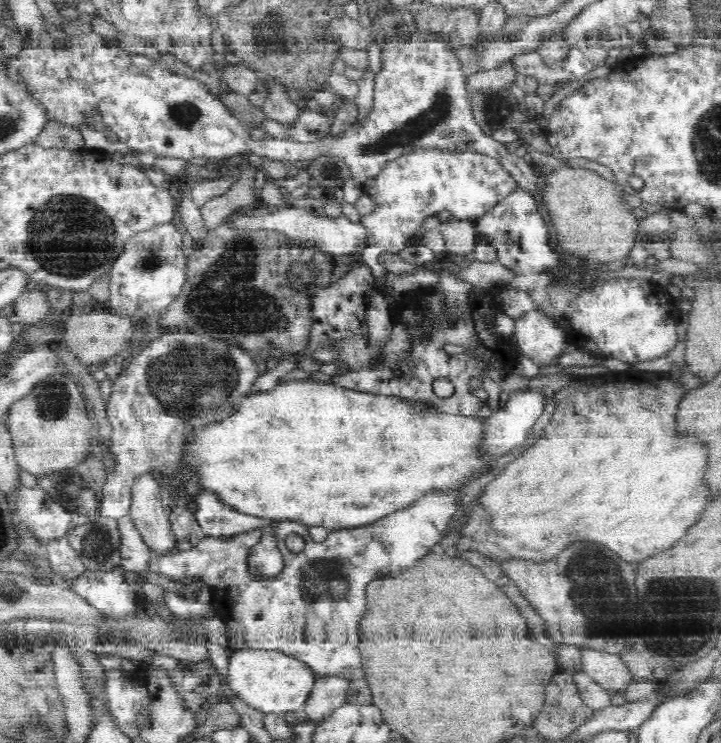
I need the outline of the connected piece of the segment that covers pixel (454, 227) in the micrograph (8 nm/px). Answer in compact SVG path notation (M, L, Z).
M458 219L441 224L441 232L445 236L445 248L450 253L466 255L475 247L476 237L479 235L473 226L474 222Z

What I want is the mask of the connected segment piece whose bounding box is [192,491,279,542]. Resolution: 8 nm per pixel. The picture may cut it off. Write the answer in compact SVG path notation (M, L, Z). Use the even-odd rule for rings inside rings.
M208 491L192 496L192 502L196 503L196 512L192 514L206 536L222 538L260 529L266 542L277 538L278 520L244 514L220 503L216 495Z

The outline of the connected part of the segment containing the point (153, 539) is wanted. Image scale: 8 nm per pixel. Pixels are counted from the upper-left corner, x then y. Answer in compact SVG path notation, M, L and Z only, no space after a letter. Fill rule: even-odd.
M140 474L134 480L129 520L141 534L142 541L158 558L173 555L177 550L177 536L169 513L162 506L160 487L152 474Z

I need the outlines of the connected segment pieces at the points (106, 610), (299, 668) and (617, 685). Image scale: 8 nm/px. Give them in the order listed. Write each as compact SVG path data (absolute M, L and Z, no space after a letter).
M121 565L87 569L70 583L70 587L104 614L118 618L124 612L134 612L138 605L124 571Z
M256 648L229 650L229 688L262 713L285 714L302 710L313 679L312 672L300 660L282 652Z
M580 645L578 648L582 670L589 678L607 689L610 694L624 693L631 677L618 655L592 649L587 645Z

